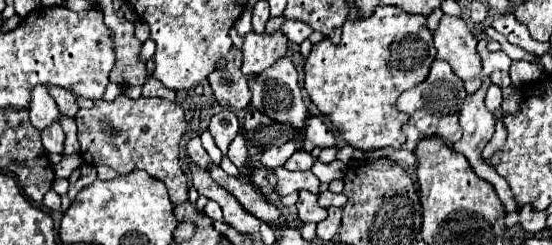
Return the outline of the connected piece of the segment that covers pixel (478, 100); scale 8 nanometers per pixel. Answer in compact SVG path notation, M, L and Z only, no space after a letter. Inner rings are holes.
M487 77L487 79L483 81L481 89L479 89L475 95L469 95L469 97L465 99L463 109L461 109L461 117L459 117L459 123L461 123L461 129L463 129L463 137L453 145L453 149L455 149L457 153L463 153L463 155L467 157L469 165L473 167L473 171L475 171L481 179L489 181L489 183L495 187L495 191L497 191L497 195L499 195L499 199L503 201L503 205L505 205L507 211L519 211L519 209L517 209L517 203L515 203L515 197L513 197L513 193L511 193L507 181L505 181L501 175L497 175L495 167L493 167L489 161L485 161L483 155L481 155L483 149L485 149L485 145L487 145L489 139L493 137L493 131L495 131L495 117L493 117L493 115L485 109L485 105L483 105L483 97L485 97L485 91L487 91L489 83L491 83L491 79Z

